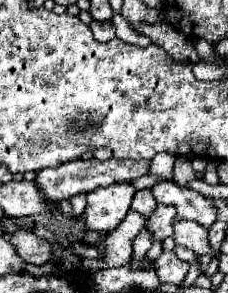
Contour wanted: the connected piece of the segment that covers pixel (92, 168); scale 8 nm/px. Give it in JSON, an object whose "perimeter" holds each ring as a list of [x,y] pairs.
{"perimeter":[[[114,157],[108,161],[74,159],[68,163],[62,163],[60,167],[38,171],[34,183],[36,183],[36,187],[44,199],[56,203],[60,199],[70,199],[70,197],[80,195],[80,193],[90,193],[98,187],[108,187],[110,183],[116,183],[116,181],[132,181],[136,177],[142,177],[148,173],[148,165],[150,165],[148,161],[146,163],[120,163],[120,159],[114,159]]]}

